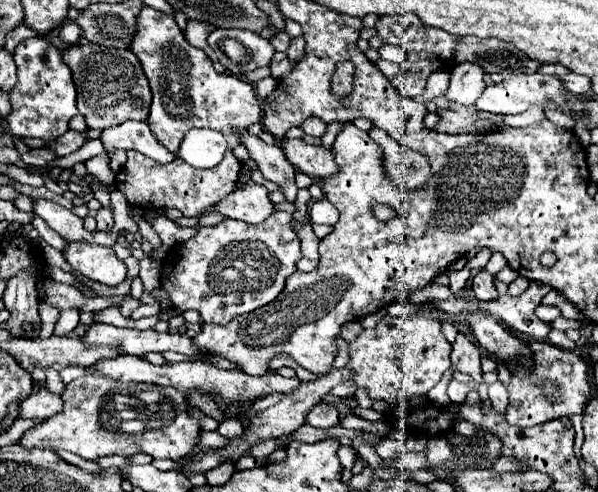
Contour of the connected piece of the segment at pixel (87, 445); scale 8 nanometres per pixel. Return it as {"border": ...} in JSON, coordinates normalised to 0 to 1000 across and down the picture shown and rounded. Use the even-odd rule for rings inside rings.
{"border":[[[140,764],[110,780],[104,813],[107,833],[40,878],[33,894],[37,907],[114,915],[140,935],[241,919],[254,931],[281,931],[298,939],[324,915],[338,878],[334,858],[314,837],[311,805],[291,785],[224,780],[191,772],[184,764]]]}

